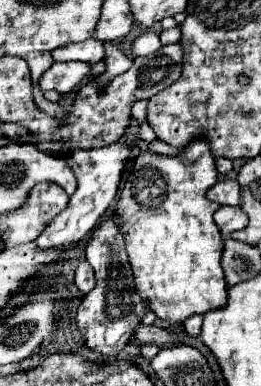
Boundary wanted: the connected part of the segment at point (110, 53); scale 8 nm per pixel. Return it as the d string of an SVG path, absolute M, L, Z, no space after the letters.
M111 41L103 43L105 45L105 63L107 63L107 71L99 77L101 85L107 85L107 81L111 81L113 77L119 75L119 71L127 71L131 67L131 59Z

